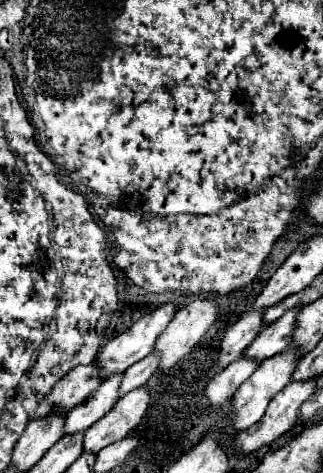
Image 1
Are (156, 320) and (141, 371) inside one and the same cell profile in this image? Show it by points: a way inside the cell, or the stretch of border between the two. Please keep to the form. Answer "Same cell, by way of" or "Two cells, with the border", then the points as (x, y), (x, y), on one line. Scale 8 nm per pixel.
Two cells, with the border (123, 373), (130, 366), (133, 366), (142, 358), (154, 352)

